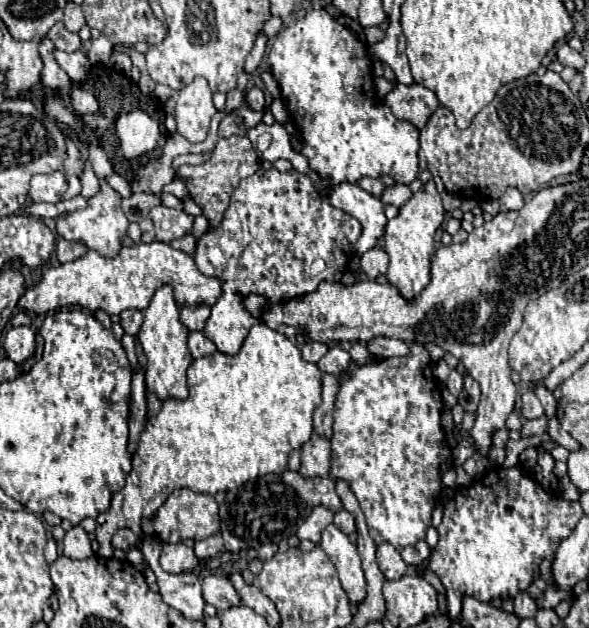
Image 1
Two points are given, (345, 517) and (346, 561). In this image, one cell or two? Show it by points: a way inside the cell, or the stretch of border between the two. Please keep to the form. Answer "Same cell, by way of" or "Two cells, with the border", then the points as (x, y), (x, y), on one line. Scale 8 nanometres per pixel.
Two cells, with the border (333, 523), (337, 527), (339, 527), (339, 529), (343, 531), (343, 533), (348, 534)

